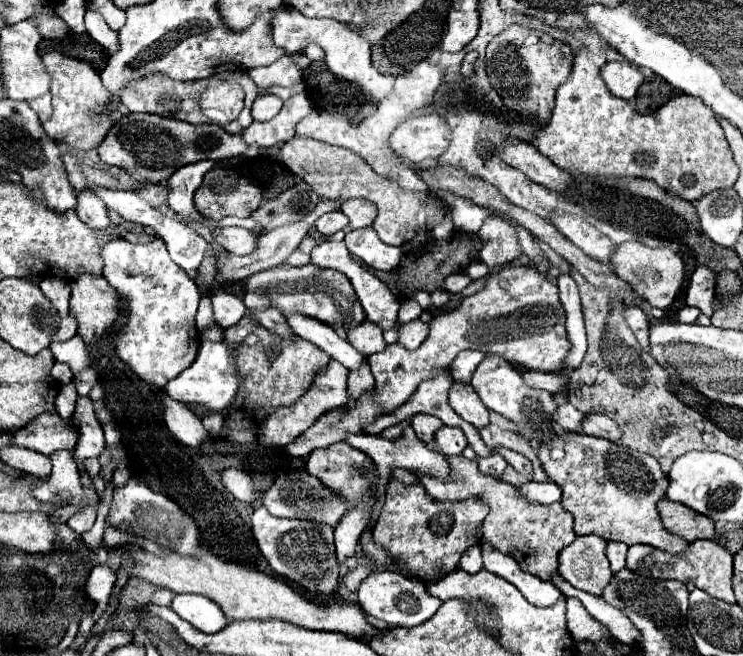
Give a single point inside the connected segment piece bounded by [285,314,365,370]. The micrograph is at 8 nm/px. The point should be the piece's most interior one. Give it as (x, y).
(321, 335)

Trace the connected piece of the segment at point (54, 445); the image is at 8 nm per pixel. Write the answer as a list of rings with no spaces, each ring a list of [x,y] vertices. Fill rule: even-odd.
[[[43,412],[17,432],[13,432],[15,446],[31,448],[41,454],[53,454],[57,450],[73,452],[79,440],[79,430],[71,418],[61,418],[57,412]]]

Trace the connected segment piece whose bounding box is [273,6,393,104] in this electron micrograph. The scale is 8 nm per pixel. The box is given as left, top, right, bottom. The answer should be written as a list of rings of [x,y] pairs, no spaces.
[[[281,6],[281,10],[277,12],[277,16],[273,20],[273,38],[275,38],[275,44],[283,46],[289,54],[299,54],[305,50],[307,44],[317,42],[325,50],[327,68],[335,76],[339,76],[347,82],[359,84],[365,98],[373,104],[377,104],[379,100],[383,100],[385,96],[389,96],[393,92],[391,76],[379,74],[371,64],[371,42],[365,40],[359,34],[359,30],[355,30],[349,24],[337,22],[333,18],[305,18],[303,14],[299,14],[299,10]]]

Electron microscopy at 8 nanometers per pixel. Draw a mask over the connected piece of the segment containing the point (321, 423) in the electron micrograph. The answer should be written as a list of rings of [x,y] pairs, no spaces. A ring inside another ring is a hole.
[[[507,266],[497,274],[491,274],[485,280],[483,290],[465,298],[459,308],[431,320],[431,332],[417,350],[389,344],[383,352],[369,356],[367,360],[375,376],[373,394],[363,394],[353,408],[345,406],[323,414],[307,432],[287,446],[287,452],[293,458],[305,458],[317,448],[345,440],[347,432],[361,432],[363,424],[369,424],[377,416],[393,412],[397,406],[405,404],[417,390],[419,382],[439,374],[439,370],[449,366],[461,350],[491,352],[533,372],[563,370],[571,342],[567,340],[565,310],[557,286],[541,278],[529,266]]]

